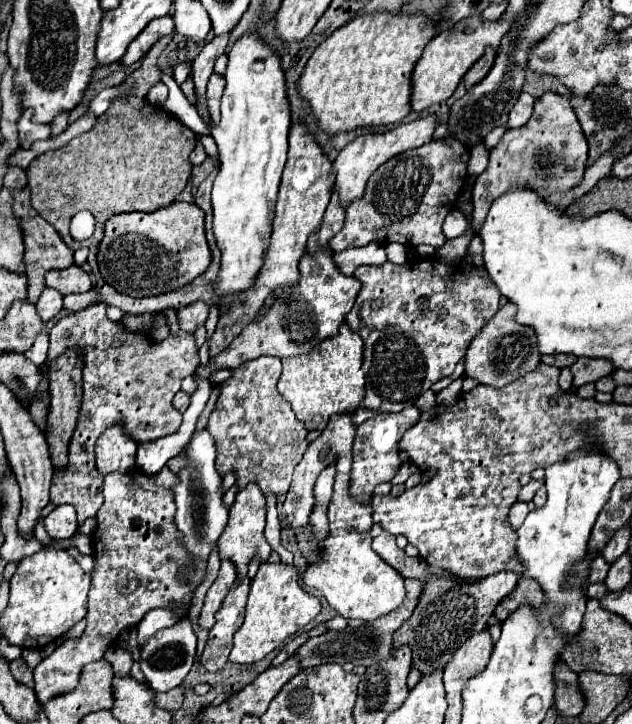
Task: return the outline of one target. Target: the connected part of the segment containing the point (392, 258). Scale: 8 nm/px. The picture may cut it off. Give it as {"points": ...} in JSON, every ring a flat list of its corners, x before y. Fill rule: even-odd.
{"points":[[387,244,385,252,387,252,387,260,393,264,405,264,409,258,409,248,401,244]]}

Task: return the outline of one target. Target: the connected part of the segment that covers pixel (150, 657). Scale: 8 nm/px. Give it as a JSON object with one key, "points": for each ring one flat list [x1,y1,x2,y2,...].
{"points":[[183,616,183,620,179,620,179,624,159,630,153,638,149,638,145,642,145,646,141,648,141,670,143,670,149,686,157,692,167,692,167,690,179,686,193,666,195,644,197,644,197,636,193,632,189,616]]}

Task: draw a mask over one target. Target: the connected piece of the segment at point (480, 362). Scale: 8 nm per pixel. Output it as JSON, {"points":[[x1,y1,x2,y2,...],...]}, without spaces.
{"points":[[507,302,471,340,469,350,465,354,465,374,477,378,481,384,501,388,503,384,509,384,525,376,527,372,535,370,539,360,541,360,541,354,537,350,535,330,515,322,515,304]]}

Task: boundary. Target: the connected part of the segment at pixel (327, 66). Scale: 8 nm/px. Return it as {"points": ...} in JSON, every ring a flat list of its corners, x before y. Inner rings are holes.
{"points":[[377,12,375,16,361,16,349,20,343,28,335,30,309,58,303,76,299,76,299,96,309,104,315,124,327,134,337,136,365,126,389,126,399,124,409,112,409,76,419,60,427,42,435,36,435,20,429,20,421,14,401,16]]}

